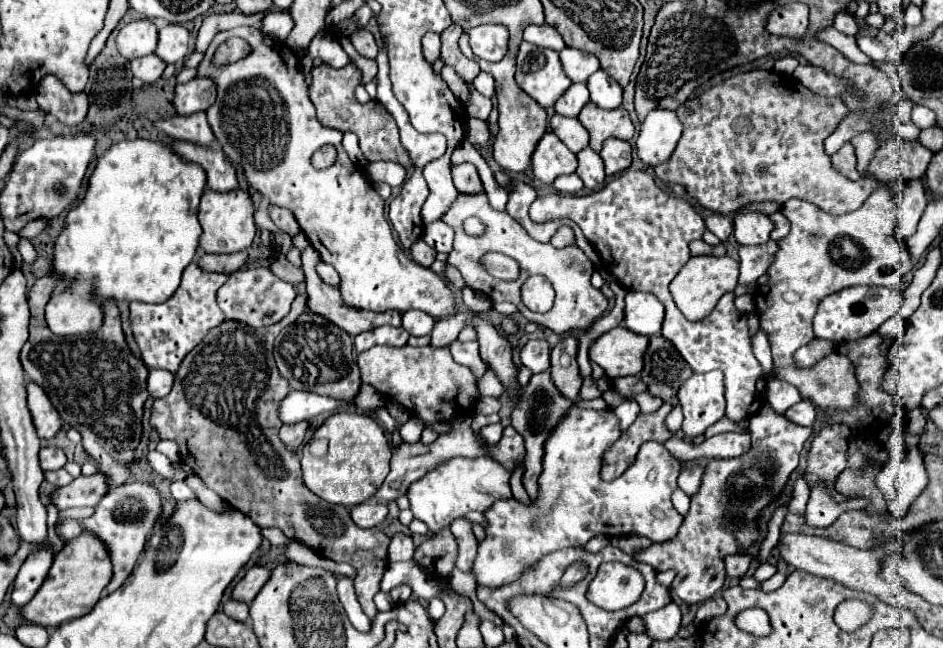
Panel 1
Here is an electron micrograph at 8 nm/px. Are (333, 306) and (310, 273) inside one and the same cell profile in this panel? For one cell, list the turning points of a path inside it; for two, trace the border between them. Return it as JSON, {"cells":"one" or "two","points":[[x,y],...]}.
{"cells":"one","points":[[322,298]]}

